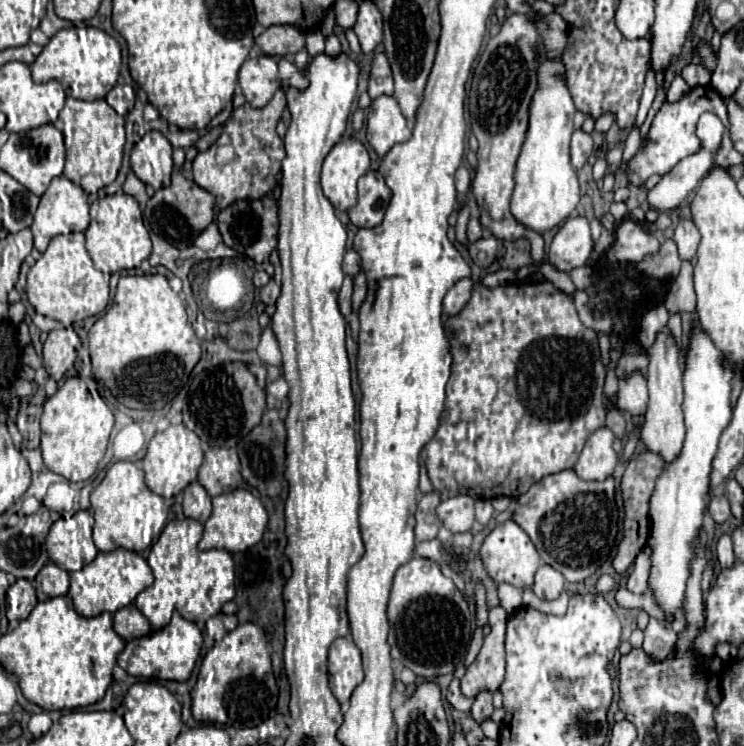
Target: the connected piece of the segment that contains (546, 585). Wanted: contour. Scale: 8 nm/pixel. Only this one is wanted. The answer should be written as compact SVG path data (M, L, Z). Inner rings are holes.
M544 564L544 566L540 566L538 568L538 572L536 572L536 576L534 576L534 594L538 596L538 598L542 598L542 600L552 600L552 598L558 598L560 596L560 592L564 590L564 584L566 584L566 580L564 580L564 576L558 572L558 570L554 570L552 566L548 566L548 564Z

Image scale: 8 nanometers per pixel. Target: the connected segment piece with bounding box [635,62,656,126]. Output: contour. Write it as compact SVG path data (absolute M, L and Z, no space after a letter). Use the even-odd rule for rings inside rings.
M648 62L648 68L646 68L646 86L644 86L644 94L642 94L642 100L640 100L640 110L638 110L638 118L636 118L635 125L642 126L642 122L646 120L646 114L654 102L654 96L656 96L656 80L654 80L654 68L652 64Z

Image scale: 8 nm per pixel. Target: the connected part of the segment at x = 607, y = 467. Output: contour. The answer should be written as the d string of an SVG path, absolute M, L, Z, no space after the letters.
M600 428L596 434L590 434L574 472L582 480L606 480L618 464L618 454L614 452L612 442L614 434L608 428Z

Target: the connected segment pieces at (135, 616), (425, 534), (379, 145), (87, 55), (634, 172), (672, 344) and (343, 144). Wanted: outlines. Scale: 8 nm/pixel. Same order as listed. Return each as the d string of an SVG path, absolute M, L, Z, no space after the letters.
M130 604L114 614L114 630L122 640L130 642L132 638L148 636L152 628L150 622L144 618L144 614L140 614L140 610L134 604Z
M428 492L422 494L418 500L418 510L416 510L416 540L432 540L438 534L438 516L436 516L436 506L440 504L440 494Z
M380 96L370 104L366 118L366 138L380 158L384 158L394 144L406 142L410 136L412 132L394 98Z
M71 26L56 32L50 38L50 42L32 62L30 70L34 82L48 82L56 78L64 86L66 96L80 100L98 100L104 98L116 86L120 62L120 44L112 36L92 26L85 26L82 30Z
M696 86L692 88L688 94L684 94L680 100L676 102L666 102L660 112L656 114L650 132L646 134L646 138L642 138L642 144L638 148L638 152L628 160L626 164L626 174L628 174L628 182L634 186L640 186L646 178L650 178L652 174L660 174L664 176L666 172L670 172L682 158L696 154L700 150L700 140L696 136L696 122L704 112L714 112L720 120L724 120L726 128L728 128L728 112L726 112L726 104L722 100L720 94L716 94L716 90L712 86Z
M662 330L656 334L656 340L650 348L646 348L648 356L648 412L644 416L642 424L642 442L648 450L656 450L664 458L664 462L670 462L680 454L680 446L684 442L684 416L682 416L682 368L680 368L680 356L682 350L670 330Z
M356 138L340 140L324 160L322 190L338 212L356 206L356 182L368 172L370 156Z

